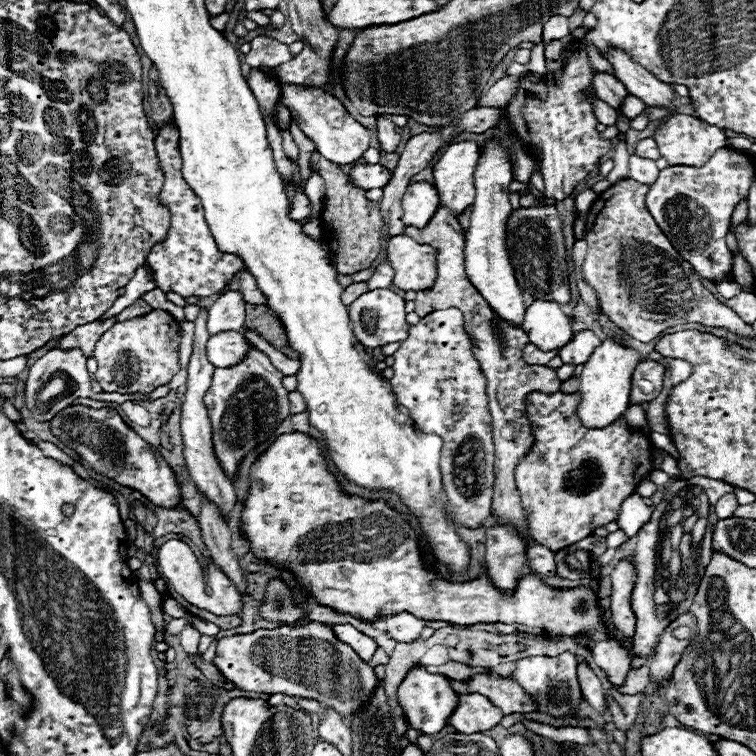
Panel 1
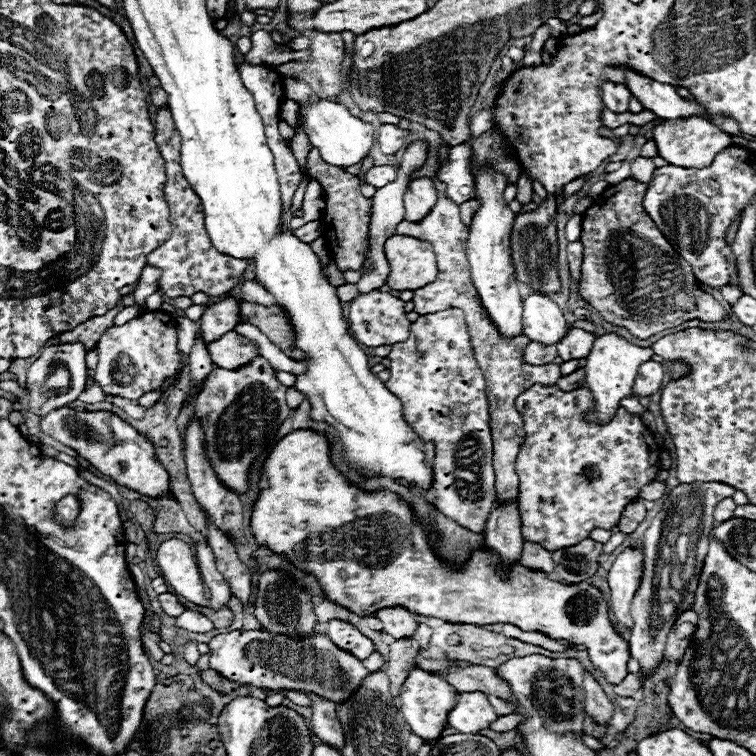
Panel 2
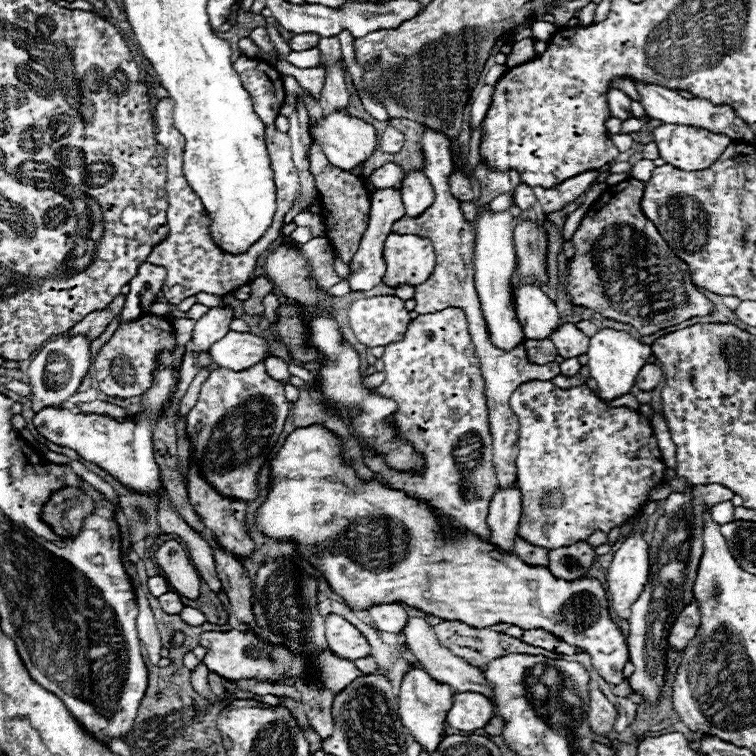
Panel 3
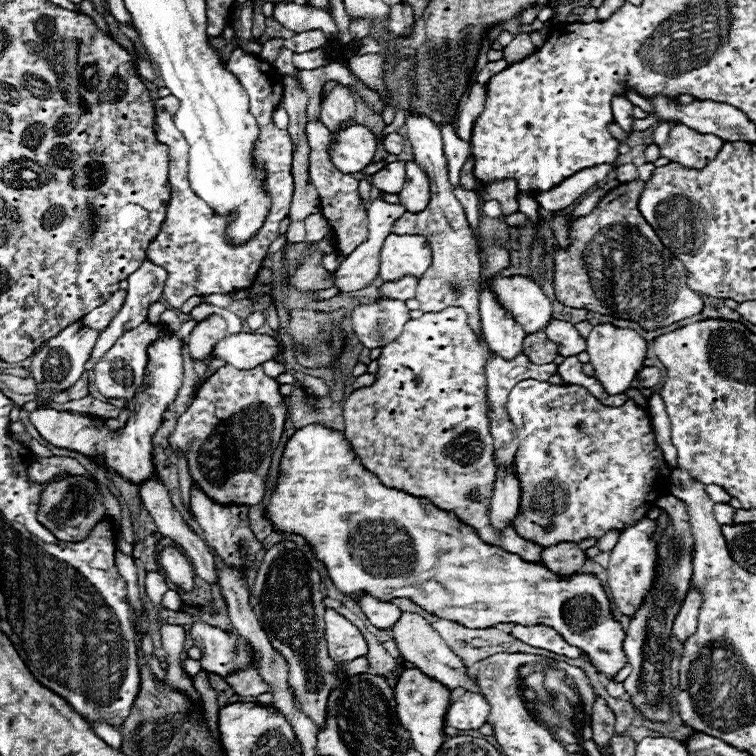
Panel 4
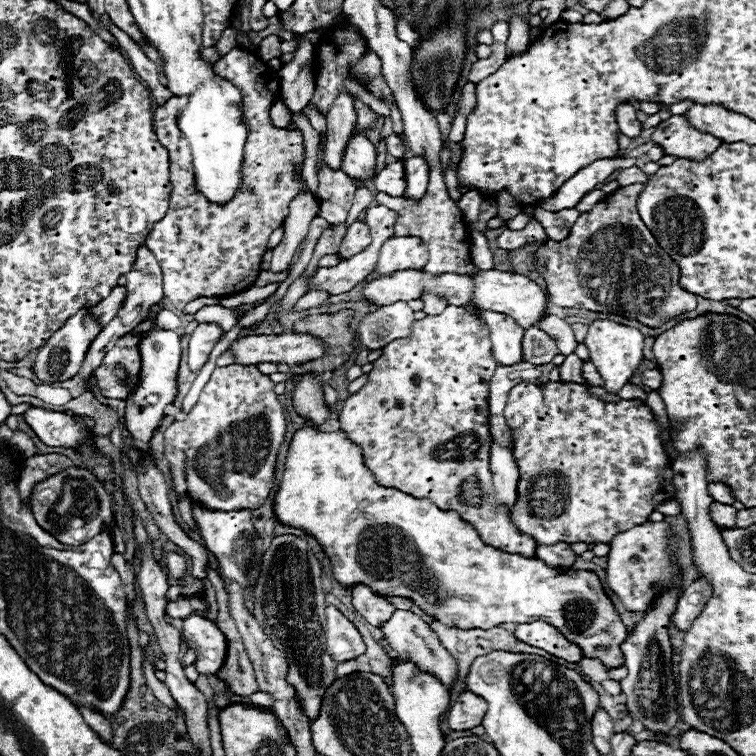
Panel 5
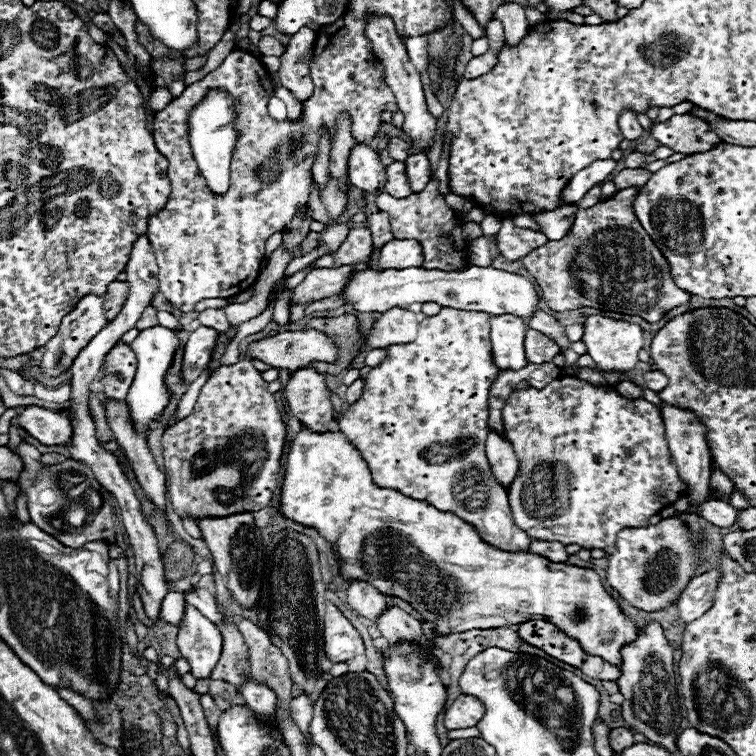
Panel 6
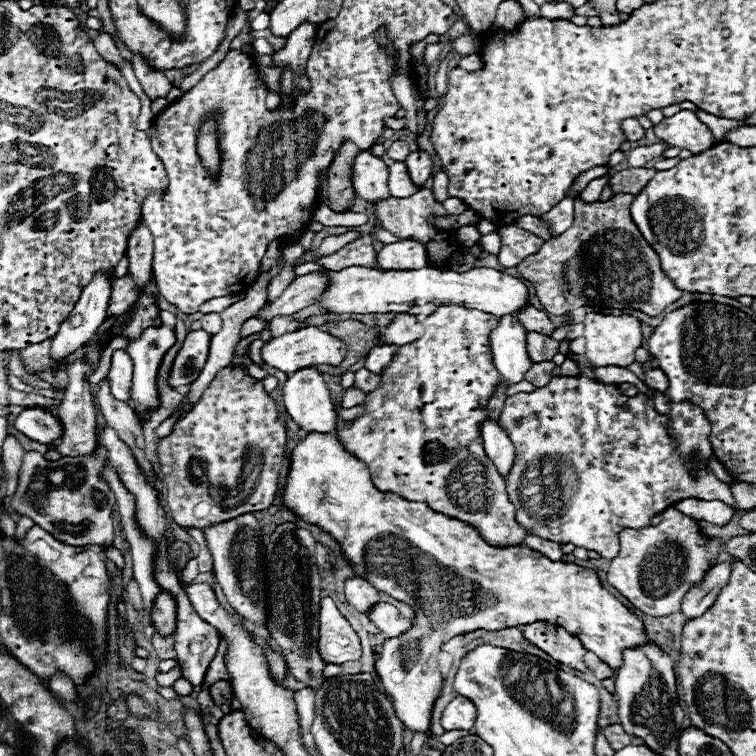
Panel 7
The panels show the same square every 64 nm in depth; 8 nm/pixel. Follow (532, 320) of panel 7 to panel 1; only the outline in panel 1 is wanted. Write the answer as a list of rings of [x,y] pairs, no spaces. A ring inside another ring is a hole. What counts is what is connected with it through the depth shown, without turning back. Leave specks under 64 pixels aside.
[[[582,330],[582,332],[574,334],[572,340],[566,346],[562,346],[558,350],[558,356],[562,358],[564,364],[574,364],[574,366],[584,364],[598,344],[600,344],[600,340],[598,340],[598,336],[594,332]]]

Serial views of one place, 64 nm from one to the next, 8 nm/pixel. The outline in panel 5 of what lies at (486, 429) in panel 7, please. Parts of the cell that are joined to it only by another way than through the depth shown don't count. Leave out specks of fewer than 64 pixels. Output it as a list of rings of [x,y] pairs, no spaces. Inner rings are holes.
[[[494,438],[490,446],[490,468],[492,468],[496,498],[512,508],[512,504],[516,502],[516,484],[520,478],[518,464],[512,456],[512,450],[496,444]]]

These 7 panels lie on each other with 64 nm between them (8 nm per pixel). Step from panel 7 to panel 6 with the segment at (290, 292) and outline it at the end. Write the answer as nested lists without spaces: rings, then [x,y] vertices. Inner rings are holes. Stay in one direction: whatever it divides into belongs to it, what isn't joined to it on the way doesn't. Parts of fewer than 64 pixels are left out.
[[[368,264],[322,268],[322,270],[308,272],[306,278],[292,290],[290,306],[310,304],[310,302],[318,302],[322,298],[334,296],[336,292],[342,290],[342,286],[346,284],[346,280],[352,274],[352,270],[360,270],[360,268],[368,268]]]

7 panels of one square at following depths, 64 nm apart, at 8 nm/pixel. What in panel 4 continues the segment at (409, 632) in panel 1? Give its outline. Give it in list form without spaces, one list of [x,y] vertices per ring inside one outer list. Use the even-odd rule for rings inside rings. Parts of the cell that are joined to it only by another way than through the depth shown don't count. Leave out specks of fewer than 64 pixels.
[[[362,592],[358,598],[358,606],[368,618],[368,622],[376,628],[390,628],[400,618],[400,608],[392,602],[382,602],[378,598],[372,598],[370,594]]]

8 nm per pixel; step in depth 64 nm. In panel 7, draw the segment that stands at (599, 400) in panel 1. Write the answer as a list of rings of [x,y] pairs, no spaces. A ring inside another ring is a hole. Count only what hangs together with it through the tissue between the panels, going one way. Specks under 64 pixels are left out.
[[[586,314],[584,318],[584,358],[594,368],[600,366],[628,366],[634,362],[634,350],[642,346],[642,322],[636,316],[612,316],[612,314]]]

